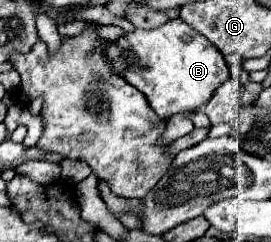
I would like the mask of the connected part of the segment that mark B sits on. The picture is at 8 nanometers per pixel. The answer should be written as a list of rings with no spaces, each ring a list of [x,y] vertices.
[[[171,18],[151,30],[133,28],[113,42],[105,40],[99,50],[113,72],[143,92],[163,120],[177,112],[197,110],[229,78],[229,66],[223,54],[181,18]]]

